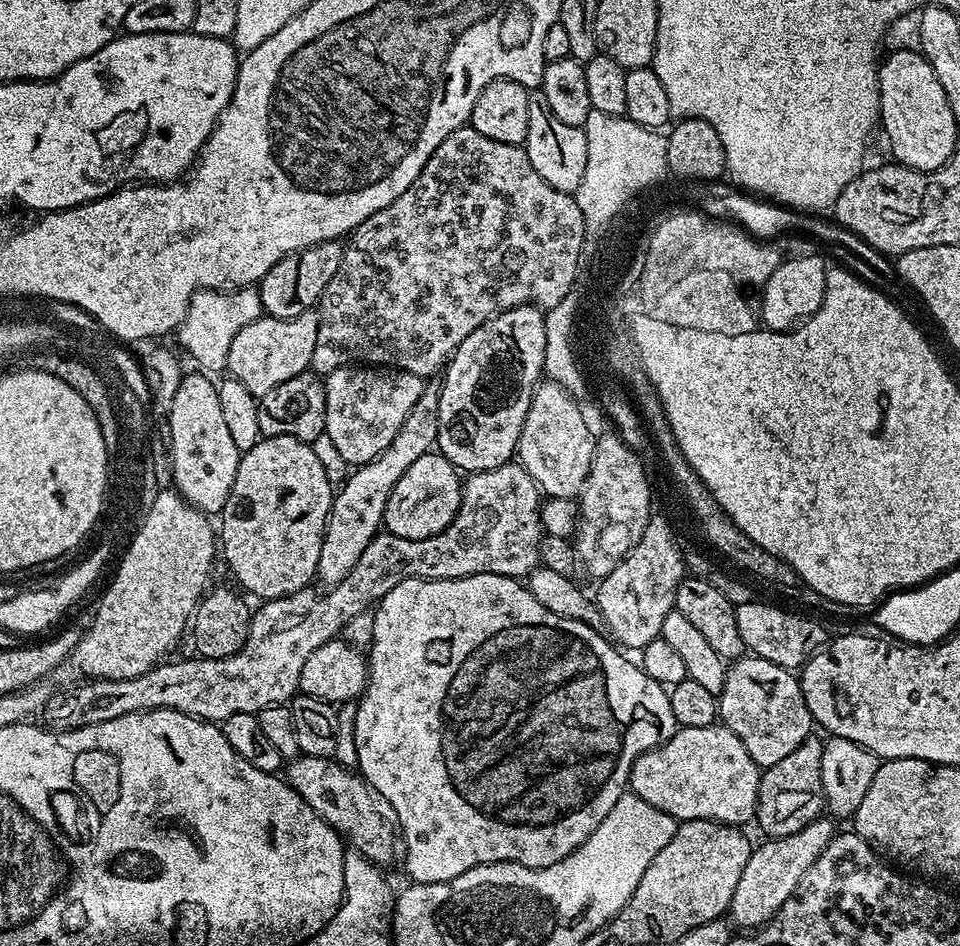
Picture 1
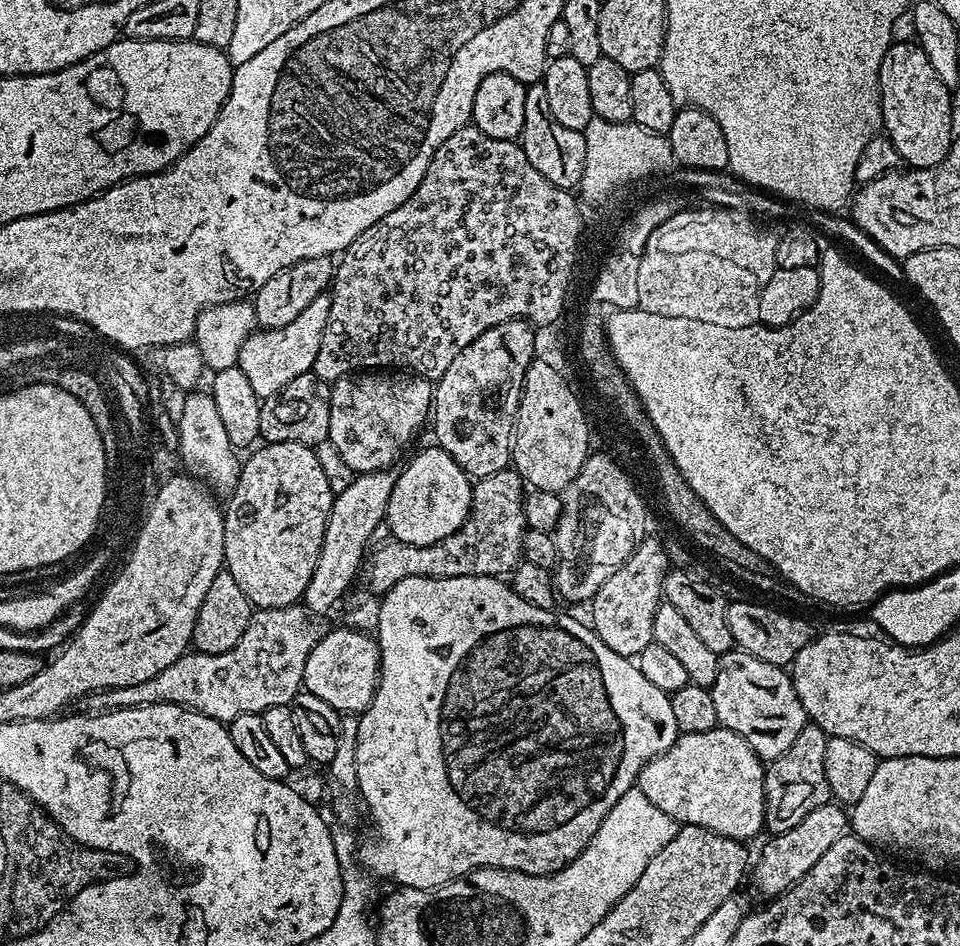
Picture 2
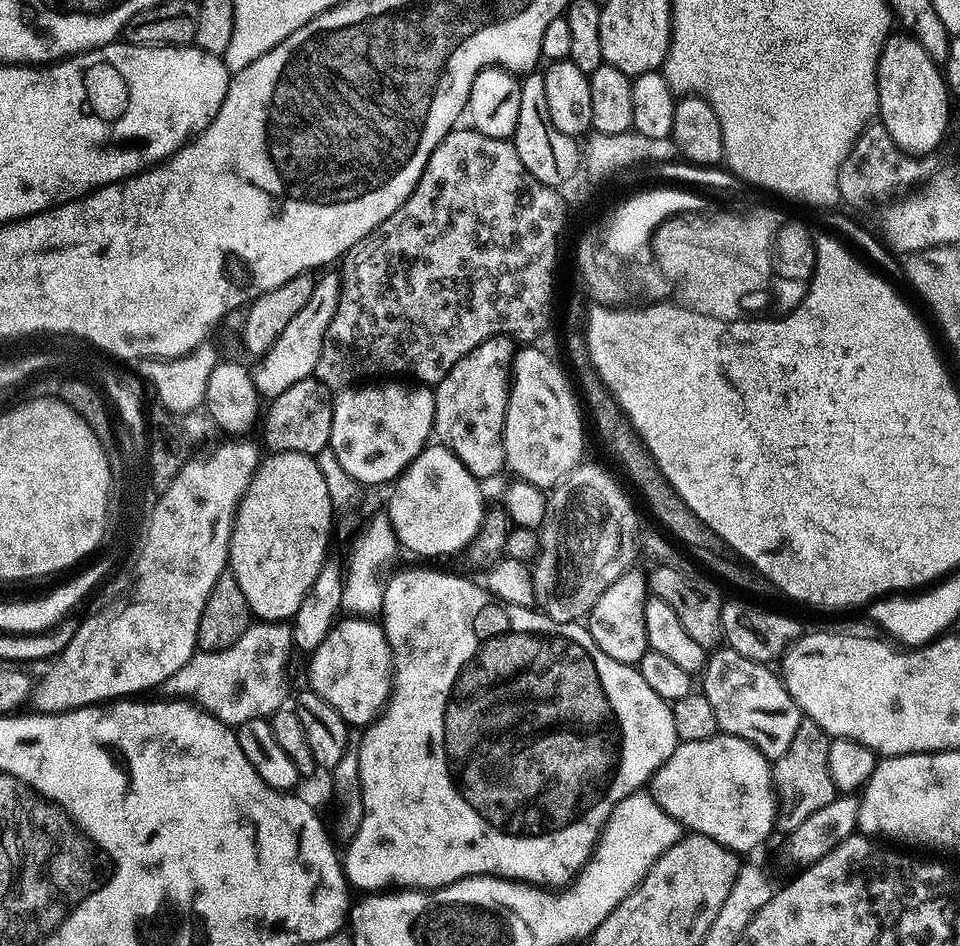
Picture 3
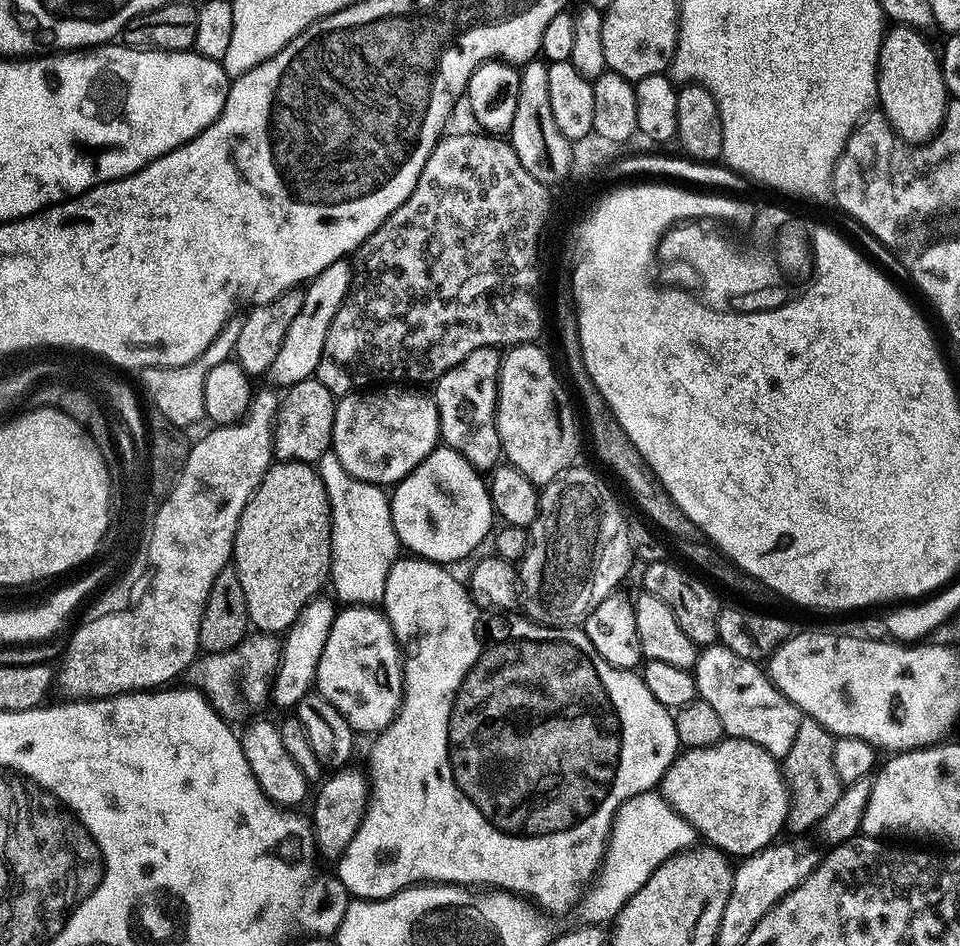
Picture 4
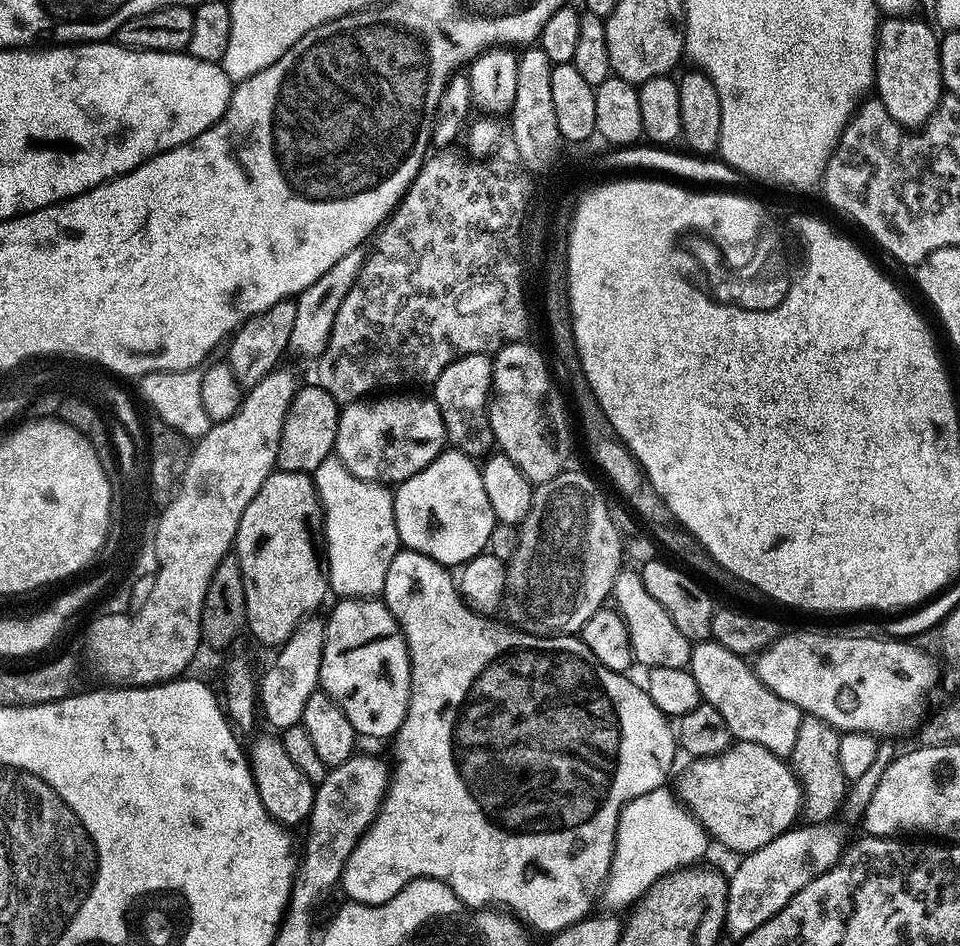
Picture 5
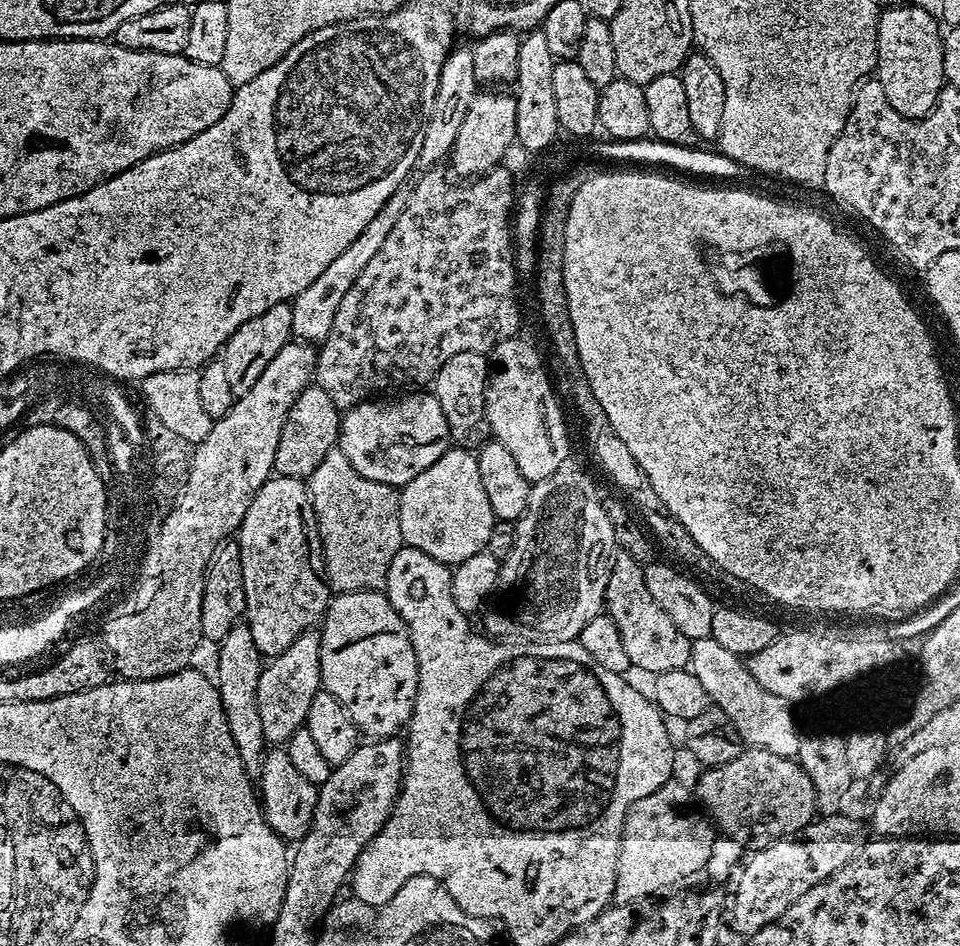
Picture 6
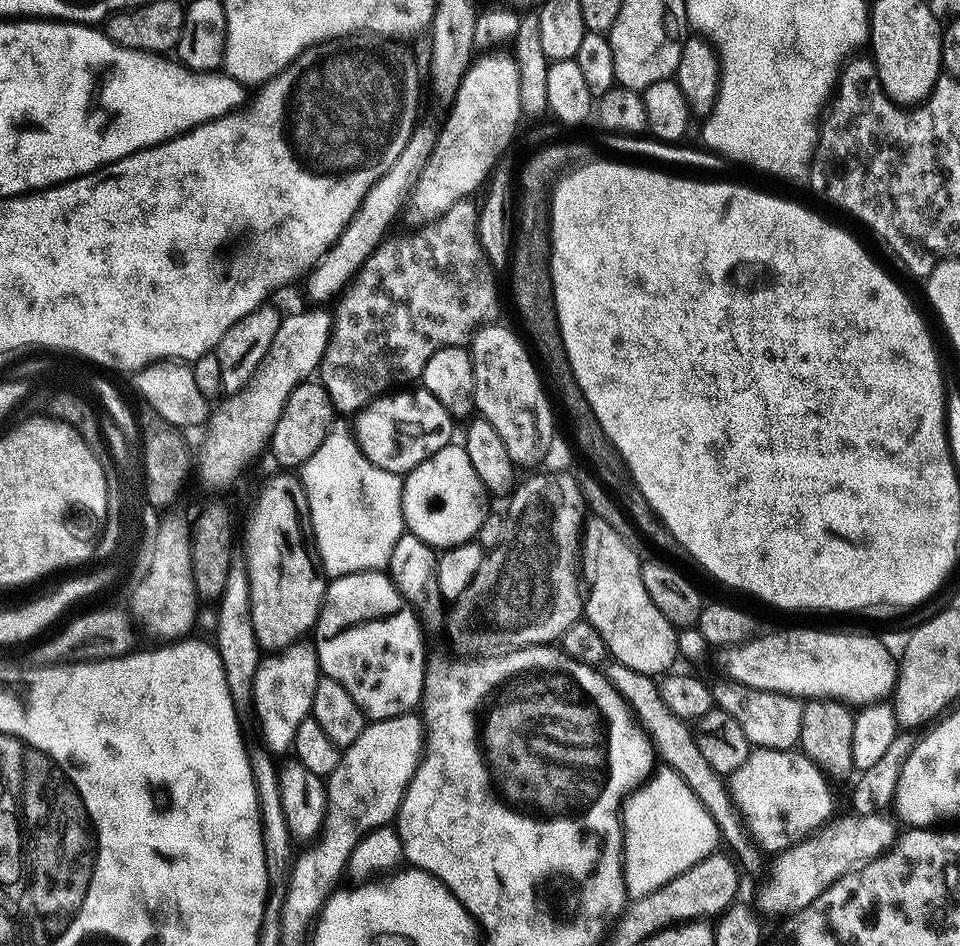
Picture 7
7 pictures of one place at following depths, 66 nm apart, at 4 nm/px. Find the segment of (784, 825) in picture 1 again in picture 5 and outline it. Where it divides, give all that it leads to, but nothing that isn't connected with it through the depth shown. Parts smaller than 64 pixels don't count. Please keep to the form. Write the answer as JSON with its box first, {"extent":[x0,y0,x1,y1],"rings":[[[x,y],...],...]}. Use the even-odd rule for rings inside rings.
{"extent":[790,714,846,824],"rings":[[[807,714],[801,715],[798,722],[798,738],[794,738],[790,767],[800,785],[804,824],[827,824],[840,811],[840,804],[844,800],[846,791],[842,766],[838,763],[840,737],[841,733],[822,718]]]}

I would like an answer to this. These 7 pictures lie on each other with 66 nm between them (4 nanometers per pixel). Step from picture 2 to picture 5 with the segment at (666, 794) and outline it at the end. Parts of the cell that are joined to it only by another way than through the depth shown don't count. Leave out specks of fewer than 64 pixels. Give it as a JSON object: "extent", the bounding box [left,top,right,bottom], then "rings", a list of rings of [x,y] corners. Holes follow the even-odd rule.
{"extent":[678,740,802,854],"rings":[[[741,740],[716,756],[701,756],[691,763],[680,776],[678,799],[722,847],[747,854],[797,823],[802,810],[800,785],[791,767],[766,746]]]}

